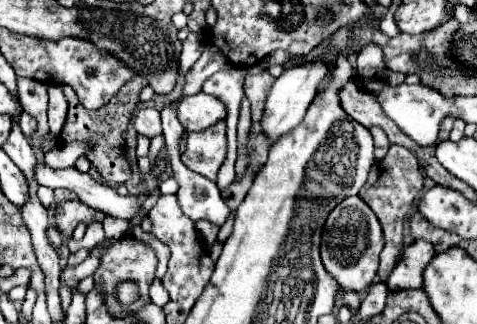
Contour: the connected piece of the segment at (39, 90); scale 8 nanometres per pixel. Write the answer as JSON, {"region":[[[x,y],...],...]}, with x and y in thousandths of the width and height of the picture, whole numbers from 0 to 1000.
{"region":[[[38,241],[38,290],[42,321],[50,346],[67,352],[80,370],[80,407],[67,420],[67,444],[80,451],[80,438],[101,414],[101,377],[96,377],[96,333],[101,333],[101,290],[96,259],[67,247],[67,241]]]}

